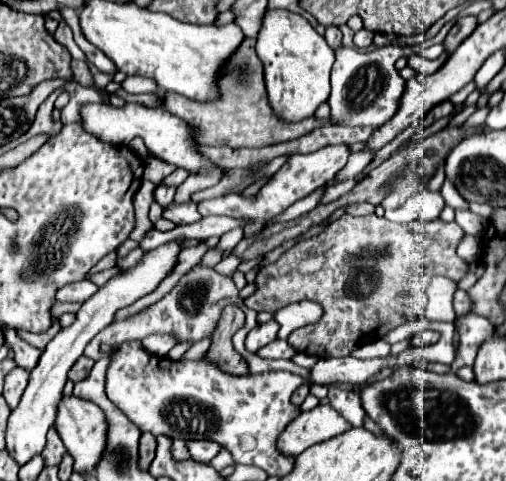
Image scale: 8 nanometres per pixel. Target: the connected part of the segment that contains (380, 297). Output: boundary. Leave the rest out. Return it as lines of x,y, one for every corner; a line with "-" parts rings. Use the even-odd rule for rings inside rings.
456,210
456,222
450,222
450,224
442,220
432,220
432,222
414,220
408,224
396,224
376,214
368,214
360,218
344,214
342,218
334,220
318,236
300,240
294,248
286,250
278,262
270,264
268,268
262,268
256,276
256,292
250,294
244,300
244,304
256,312
260,310
276,312
292,302
302,302
302,300
318,302
324,314
316,324
308,326
308,344
304,352
316,354
318,358
350,356
360,344
374,342
386,336
388,330
394,330
396,326
412,318
420,318
428,302
428,296
426,296
428,284
434,276
446,276
452,280
464,278
468,272
468,262
456,254
456,246
460,238
464,236
464,232
480,238
486,232
486,226
488,222
482,216
474,214
472,210
-
306,256
324,256
322,268
310,274
300,272
298,266
302,260
306,260

